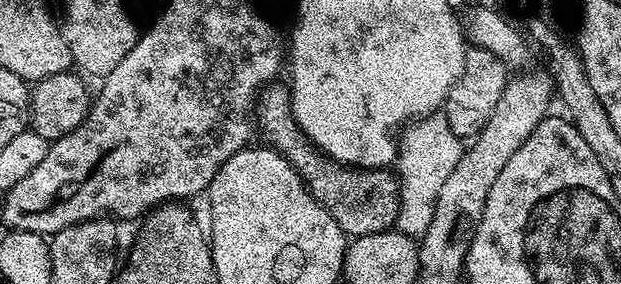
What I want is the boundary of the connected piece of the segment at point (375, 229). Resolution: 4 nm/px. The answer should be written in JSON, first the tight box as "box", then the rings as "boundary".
{"box":[259,86,401,237],"boundary":[[[270,86],[259,99],[259,111],[261,107],[259,131],[270,139],[266,140],[280,151],[289,160],[289,164],[301,174],[306,187],[329,210],[331,217],[335,217],[339,229],[346,237],[383,233],[390,230],[396,224],[397,212],[401,209],[398,176],[389,169],[358,169],[326,159],[297,128],[297,122],[293,120],[290,92],[286,88],[284,91],[283,88],[277,86]]]}

